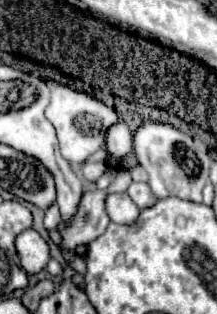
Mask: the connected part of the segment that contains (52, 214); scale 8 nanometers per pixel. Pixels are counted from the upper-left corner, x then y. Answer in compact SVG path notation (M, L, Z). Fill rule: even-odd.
M54 204L54 206L50 206L50 208L46 210L46 216L44 216L44 226L46 226L46 230L48 230L48 236L52 238L52 242L54 242L56 246L62 246L60 222L62 222L62 218L60 218L58 206Z

